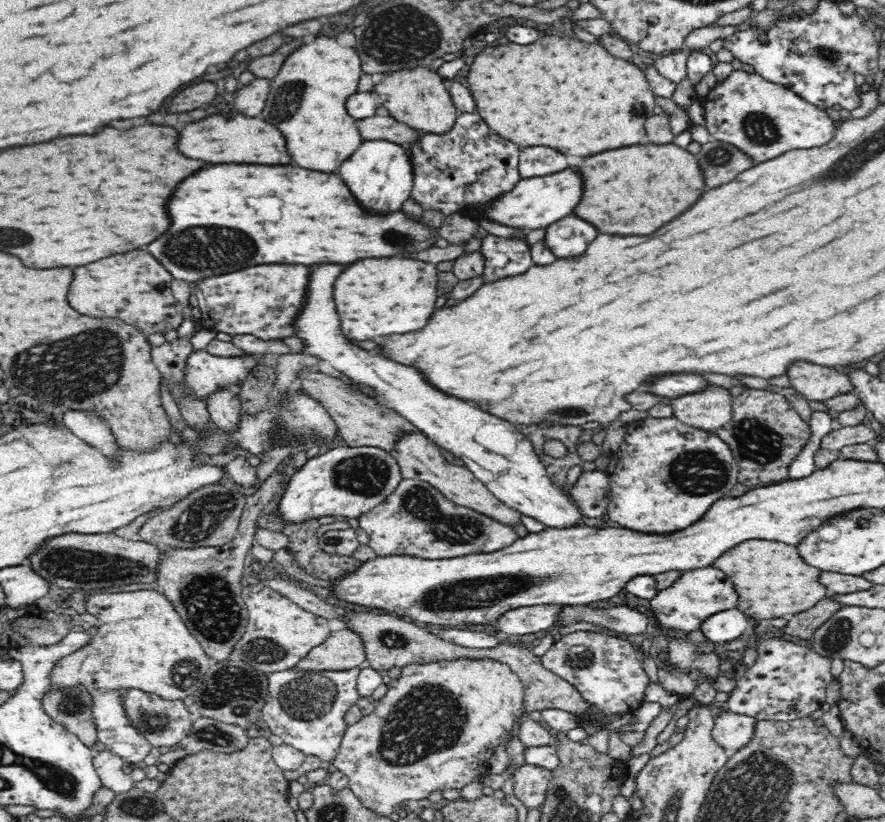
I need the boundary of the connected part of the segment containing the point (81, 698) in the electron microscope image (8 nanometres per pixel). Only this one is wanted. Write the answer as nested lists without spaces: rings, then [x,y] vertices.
[[[74,685],[49,689],[42,699],[42,707],[58,724],[93,750],[98,742],[98,733],[91,711],[92,694],[88,687]]]

